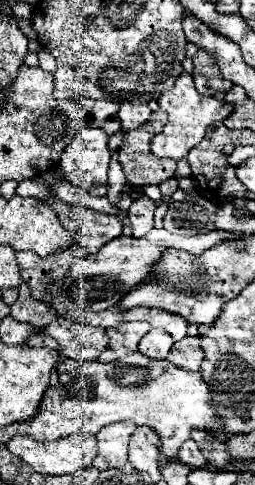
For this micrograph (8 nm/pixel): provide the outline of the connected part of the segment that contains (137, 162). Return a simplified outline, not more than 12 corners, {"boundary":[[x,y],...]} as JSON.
{"boundary":[[153,112],[119,145],[119,163],[133,187],[175,177],[177,161],[157,159],[151,139],[167,119]]}

